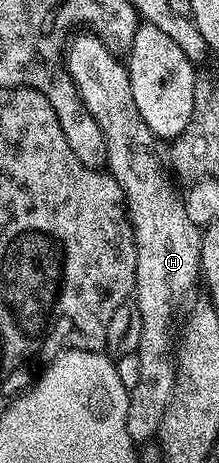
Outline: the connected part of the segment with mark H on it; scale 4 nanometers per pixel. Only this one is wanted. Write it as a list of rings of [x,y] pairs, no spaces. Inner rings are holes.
[[[80,30],[67,41],[64,65],[86,110],[94,122],[102,126],[108,150],[106,168],[124,191],[128,220],[132,223],[132,239],[136,241],[134,303],[142,314],[142,342],[135,355],[138,358],[138,374],[131,381],[128,393],[126,431],[136,445],[141,446],[159,433],[162,418],[176,389],[178,317],[181,315],[180,307],[193,299],[192,287],[202,276],[202,232],[198,225],[190,222],[184,196],[176,193],[177,185],[170,179],[161,153],[160,156],[156,153],[158,137],[152,133],[142,114],[138,114],[138,106],[134,106],[125,61],[110,51],[93,32]]]

